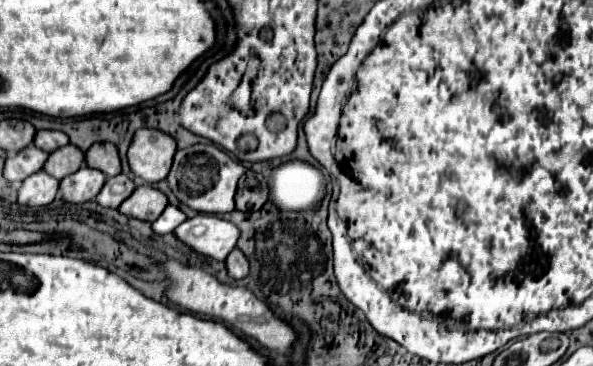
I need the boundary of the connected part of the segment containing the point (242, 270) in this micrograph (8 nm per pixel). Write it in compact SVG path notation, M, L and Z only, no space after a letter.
M237 248L227 256L225 266L227 266L227 274L229 274L233 280L241 280L241 278L245 278L245 276L249 274L249 262L247 262L247 258L243 256L243 252L237 250Z

